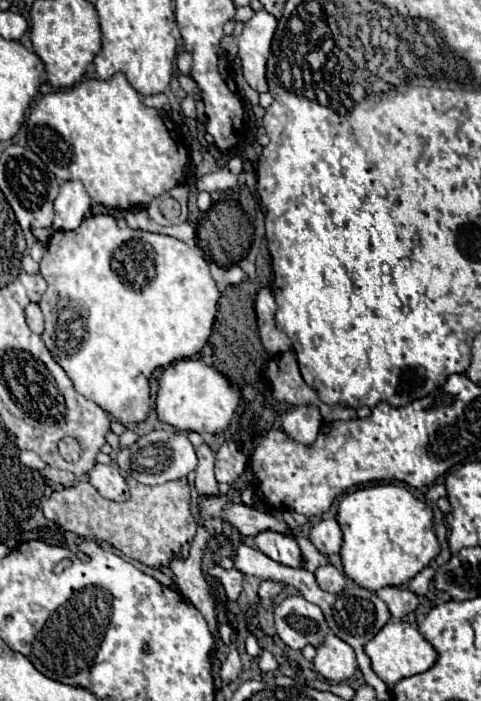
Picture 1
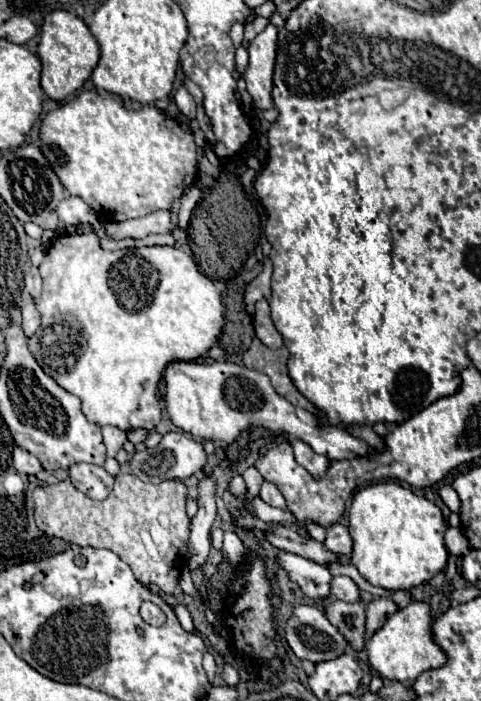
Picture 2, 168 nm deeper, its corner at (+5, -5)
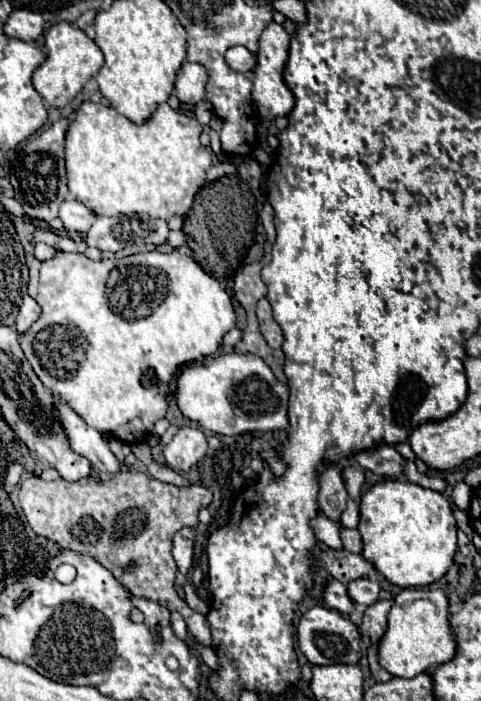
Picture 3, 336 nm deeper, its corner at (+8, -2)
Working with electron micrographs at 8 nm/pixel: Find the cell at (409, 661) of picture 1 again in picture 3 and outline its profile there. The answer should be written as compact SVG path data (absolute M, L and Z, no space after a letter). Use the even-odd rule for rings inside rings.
M404 589L388 613L388 629L378 641L378 663L394 677L412 679L430 667L450 661L456 643L448 625L448 597L440 589Z

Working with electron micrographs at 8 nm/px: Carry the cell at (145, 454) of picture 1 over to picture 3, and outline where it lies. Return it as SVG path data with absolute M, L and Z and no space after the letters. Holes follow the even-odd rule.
M180 427L174 439L164 447L164 461L170 469L186 473L190 467L198 465L208 451L206 437L200 429Z

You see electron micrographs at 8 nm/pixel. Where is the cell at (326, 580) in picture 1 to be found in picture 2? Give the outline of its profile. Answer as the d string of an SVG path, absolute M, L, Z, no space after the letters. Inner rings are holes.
M335 576L333 582L331 582L331 594L333 594L337 600L361 602L359 586L357 586L349 576Z

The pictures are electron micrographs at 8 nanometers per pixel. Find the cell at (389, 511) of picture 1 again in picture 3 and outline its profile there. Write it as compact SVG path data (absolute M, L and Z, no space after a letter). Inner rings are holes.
M388 479L370 487L360 501L362 557L392 585L426 587L438 581L452 565L456 545L456 521L448 499L410 481Z

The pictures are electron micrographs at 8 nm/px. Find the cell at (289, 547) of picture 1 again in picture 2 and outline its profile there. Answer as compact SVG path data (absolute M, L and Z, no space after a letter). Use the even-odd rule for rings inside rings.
M281 552L279 564L289 572L291 580L295 580L301 586L305 596L317 602L331 598L331 578L333 576L325 566L315 564L291 552Z

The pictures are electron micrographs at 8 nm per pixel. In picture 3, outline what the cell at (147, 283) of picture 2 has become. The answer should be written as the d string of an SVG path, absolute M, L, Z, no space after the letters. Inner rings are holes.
M58 251L54 257L42 261L40 267L40 291L36 297L36 303L42 307L42 313L38 317L38 321L20 335L20 347L26 355L26 359L30 361L34 373L40 377L40 381L58 397L64 397L64 401L68 401L68 405L72 405L72 409L94 429L102 431L102 433L110 433L116 439L124 441L124 443L138 443L144 439L144 435L150 431L150 427L162 419L168 411L168 403L166 403L166 391L168 391L168 383L172 381L172 377L176 375L176 369L184 363L208 357L212 353L218 351L224 333L228 333L234 323L236 323L236 315L232 309L232 301L228 297L228 293L220 287L220 283L210 277L208 273L202 271L202 267L188 255L180 253L180 251L172 251L168 255L160 253L160 251L148 251L148 253L138 253L138 255L130 255L130 257L110 257L110 259L100 259L94 261L90 257L86 257L84 253L66 253L66 251Z

